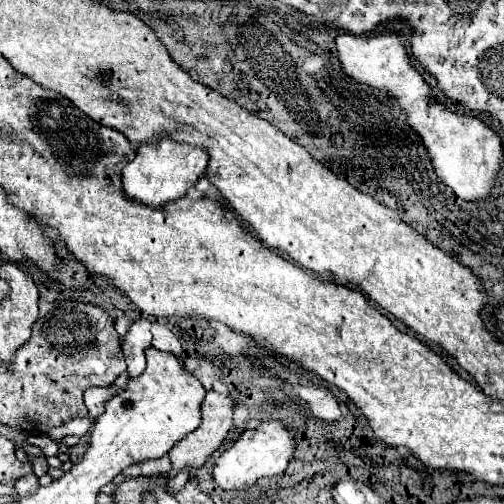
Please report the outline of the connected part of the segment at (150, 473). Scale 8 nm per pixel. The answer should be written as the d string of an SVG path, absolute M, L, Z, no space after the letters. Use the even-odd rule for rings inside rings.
M161 457L161 459L151 459L151 461L143 461L143 465L131 465L123 471L123 475L127 477L135 477L135 475L145 475L145 477L157 477L163 475L171 469L169 457Z

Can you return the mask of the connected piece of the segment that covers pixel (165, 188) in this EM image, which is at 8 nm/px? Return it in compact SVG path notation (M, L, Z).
M155 139L153 143L143 143L131 163L125 165L121 183L123 193L127 199L137 201L141 205L147 205L151 209L159 209L171 201L177 201L179 197L187 195L187 191L199 181L199 177L205 173L209 155L201 147L193 147L187 143L165 139Z

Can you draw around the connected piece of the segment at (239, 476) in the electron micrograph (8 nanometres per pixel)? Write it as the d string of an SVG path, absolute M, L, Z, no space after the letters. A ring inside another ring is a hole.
M261 423L257 429L247 429L233 443L231 449L223 451L213 467L213 481L223 491L245 491L253 487L261 477L273 477L287 469L287 463L295 451L297 439L293 431L279 423Z

